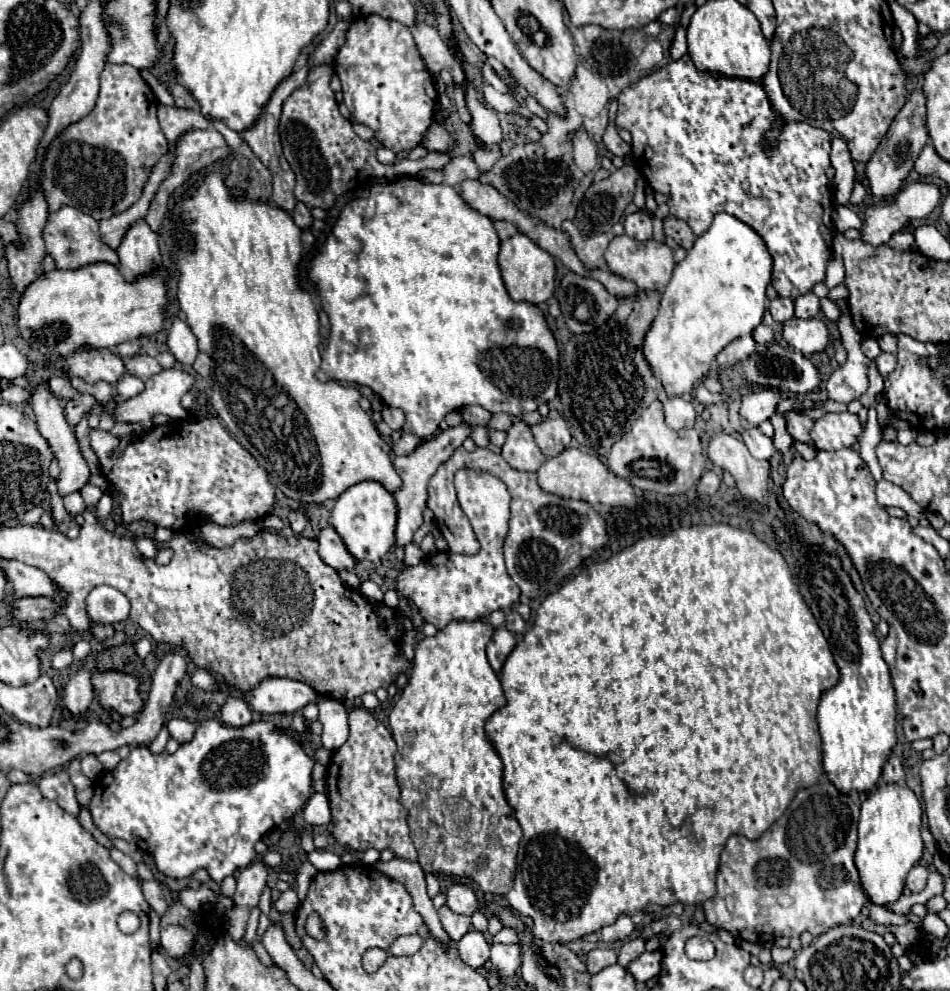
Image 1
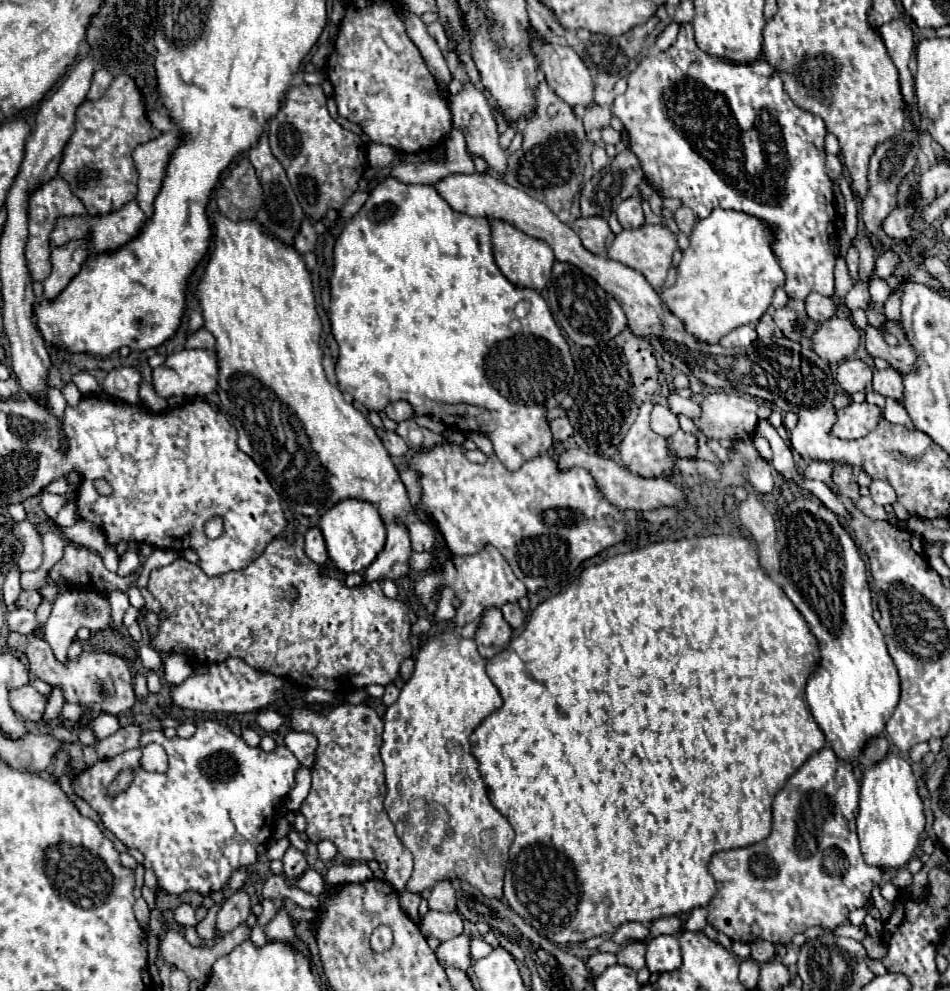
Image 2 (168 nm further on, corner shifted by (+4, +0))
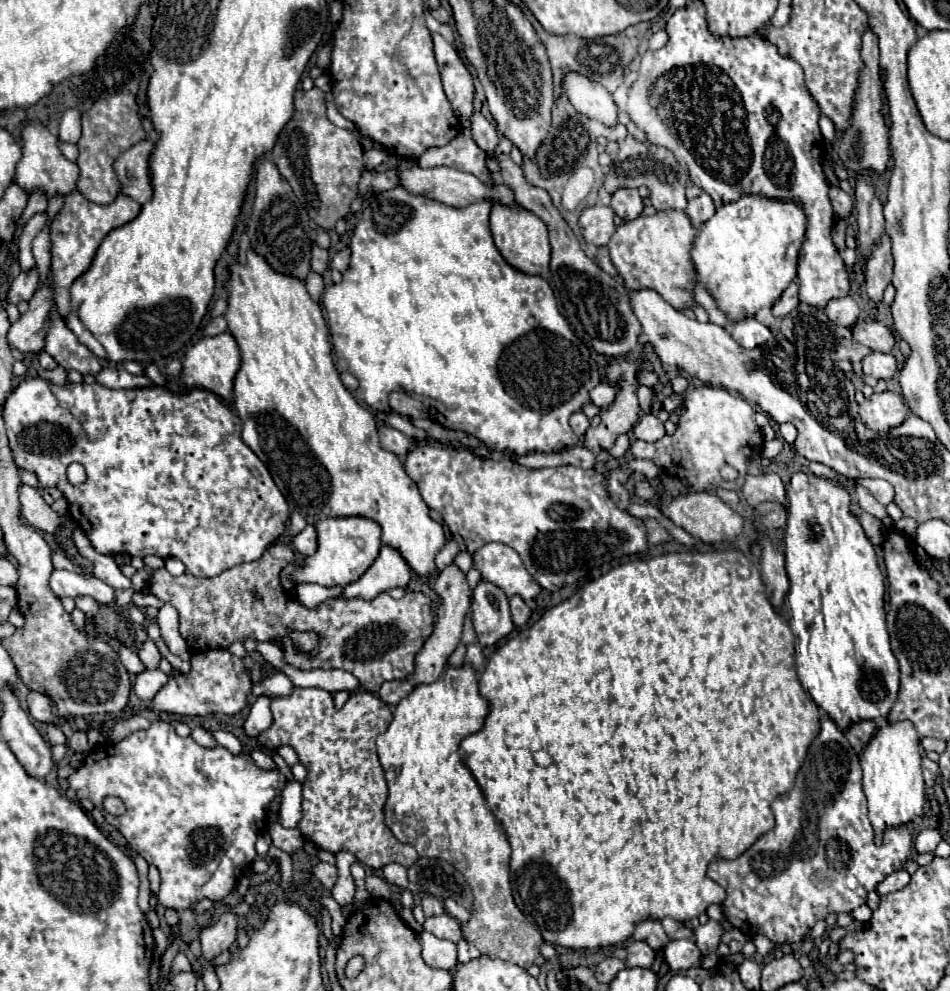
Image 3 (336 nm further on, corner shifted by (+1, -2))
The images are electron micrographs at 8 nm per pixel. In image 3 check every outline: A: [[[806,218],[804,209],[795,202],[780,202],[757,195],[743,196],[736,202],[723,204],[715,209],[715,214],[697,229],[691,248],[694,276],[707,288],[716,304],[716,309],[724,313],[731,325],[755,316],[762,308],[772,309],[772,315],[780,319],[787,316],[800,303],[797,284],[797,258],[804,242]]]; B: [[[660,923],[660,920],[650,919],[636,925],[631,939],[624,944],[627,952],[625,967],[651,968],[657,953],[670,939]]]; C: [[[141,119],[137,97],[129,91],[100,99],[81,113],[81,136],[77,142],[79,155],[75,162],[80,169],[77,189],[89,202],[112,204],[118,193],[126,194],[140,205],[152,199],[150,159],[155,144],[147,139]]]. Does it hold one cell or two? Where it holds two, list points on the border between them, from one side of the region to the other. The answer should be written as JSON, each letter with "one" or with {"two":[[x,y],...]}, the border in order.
{"A":{"two":[[796,279],[781,292],[771,308]]},"B":{"two":[[630,940],[643,940],[658,952]]},"C":{"two":[[147,139],[137,141],[113,162],[113,168],[117,173],[122,192]]}}

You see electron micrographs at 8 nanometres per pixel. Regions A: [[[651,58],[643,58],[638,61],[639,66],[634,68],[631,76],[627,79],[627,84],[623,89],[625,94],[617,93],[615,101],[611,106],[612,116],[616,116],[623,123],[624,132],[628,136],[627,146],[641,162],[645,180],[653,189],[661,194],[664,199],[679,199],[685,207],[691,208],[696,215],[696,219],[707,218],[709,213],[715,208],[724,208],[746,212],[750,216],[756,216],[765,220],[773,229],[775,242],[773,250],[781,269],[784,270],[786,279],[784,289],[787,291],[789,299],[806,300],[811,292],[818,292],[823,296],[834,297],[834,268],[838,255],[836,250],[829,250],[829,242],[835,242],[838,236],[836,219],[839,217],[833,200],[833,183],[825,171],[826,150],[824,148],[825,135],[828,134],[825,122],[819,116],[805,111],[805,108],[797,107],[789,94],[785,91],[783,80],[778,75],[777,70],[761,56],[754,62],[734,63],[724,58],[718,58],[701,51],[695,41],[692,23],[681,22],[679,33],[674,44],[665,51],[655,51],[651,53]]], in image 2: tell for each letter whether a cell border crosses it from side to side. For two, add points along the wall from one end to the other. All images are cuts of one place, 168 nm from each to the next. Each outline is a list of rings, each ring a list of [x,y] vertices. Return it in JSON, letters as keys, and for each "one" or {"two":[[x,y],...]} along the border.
{"A":"one"}

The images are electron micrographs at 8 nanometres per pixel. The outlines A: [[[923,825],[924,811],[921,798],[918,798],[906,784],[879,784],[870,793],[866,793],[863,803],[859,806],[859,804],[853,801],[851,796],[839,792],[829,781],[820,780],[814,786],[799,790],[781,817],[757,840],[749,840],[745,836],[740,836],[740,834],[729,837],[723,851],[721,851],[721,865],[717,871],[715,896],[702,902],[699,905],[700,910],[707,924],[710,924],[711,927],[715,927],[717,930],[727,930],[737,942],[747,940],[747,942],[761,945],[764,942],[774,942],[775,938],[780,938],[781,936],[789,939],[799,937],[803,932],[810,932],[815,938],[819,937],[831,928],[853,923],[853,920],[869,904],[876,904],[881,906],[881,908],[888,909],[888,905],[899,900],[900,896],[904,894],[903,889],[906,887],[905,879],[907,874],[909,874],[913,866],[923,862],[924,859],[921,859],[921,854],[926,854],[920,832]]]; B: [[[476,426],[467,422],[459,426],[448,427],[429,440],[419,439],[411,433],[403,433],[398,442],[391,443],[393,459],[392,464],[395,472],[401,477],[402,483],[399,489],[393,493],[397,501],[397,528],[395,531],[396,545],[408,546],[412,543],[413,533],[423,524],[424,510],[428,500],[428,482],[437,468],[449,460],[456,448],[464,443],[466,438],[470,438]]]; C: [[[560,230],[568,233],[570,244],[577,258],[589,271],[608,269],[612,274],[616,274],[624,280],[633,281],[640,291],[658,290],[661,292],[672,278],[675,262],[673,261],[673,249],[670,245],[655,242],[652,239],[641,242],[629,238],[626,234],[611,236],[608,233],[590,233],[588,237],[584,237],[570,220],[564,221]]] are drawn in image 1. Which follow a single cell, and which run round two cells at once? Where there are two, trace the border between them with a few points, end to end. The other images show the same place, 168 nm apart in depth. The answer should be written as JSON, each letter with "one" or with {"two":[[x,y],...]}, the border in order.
{"A":{"two":[[860,806],[857,818],[857,843],[853,862],[859,877],[860,888],[869,903]]},"B":{"two":[[423,440],[413,451],[406,455],[393,457]]},"C":{"two":[[611,236],[603,254],[606,268]]}}

